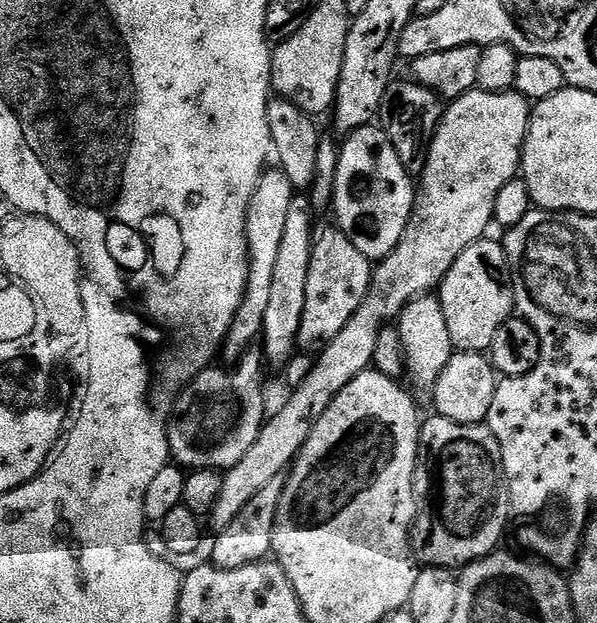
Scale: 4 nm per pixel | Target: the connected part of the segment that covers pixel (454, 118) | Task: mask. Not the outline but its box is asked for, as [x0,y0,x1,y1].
[210,89,531,529]

